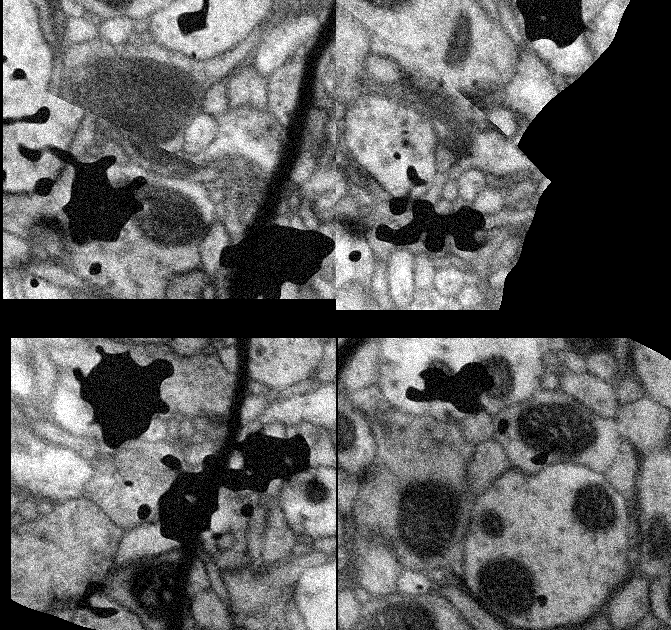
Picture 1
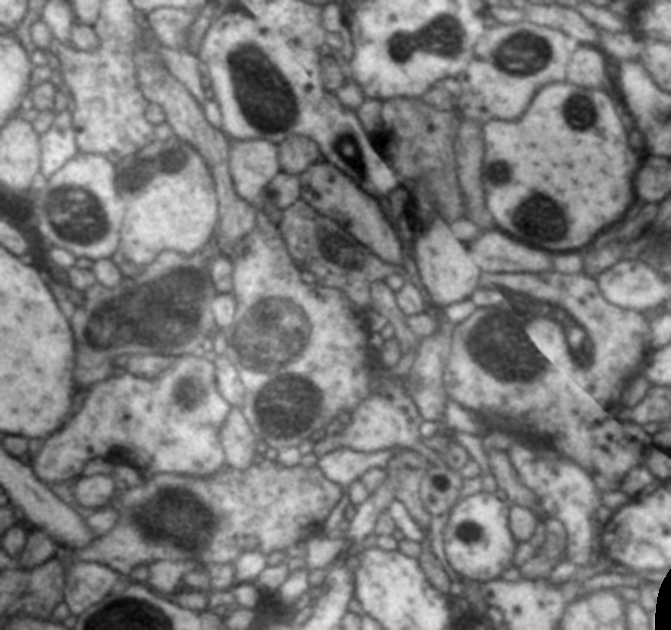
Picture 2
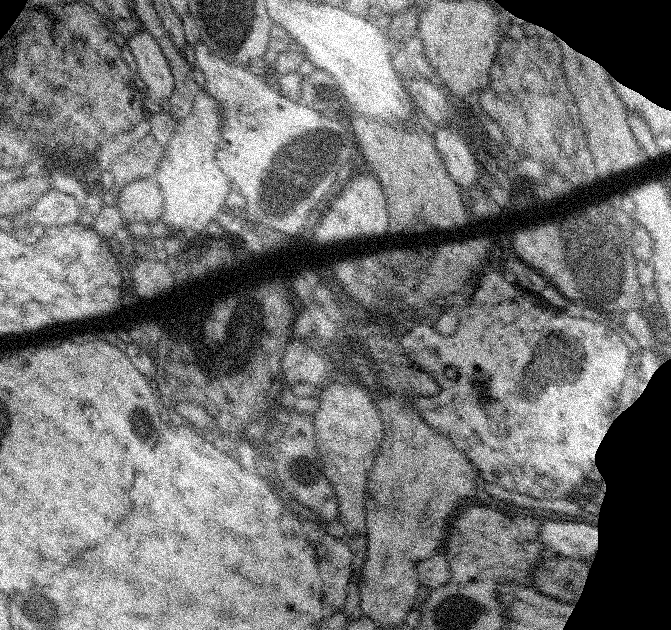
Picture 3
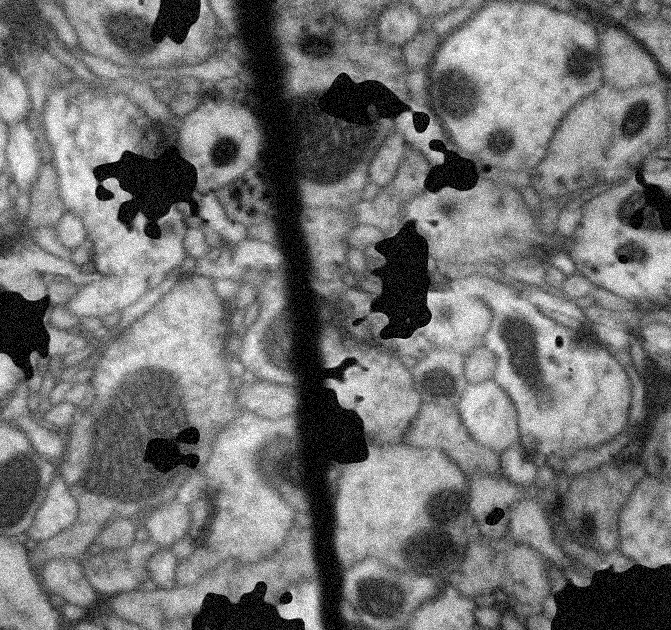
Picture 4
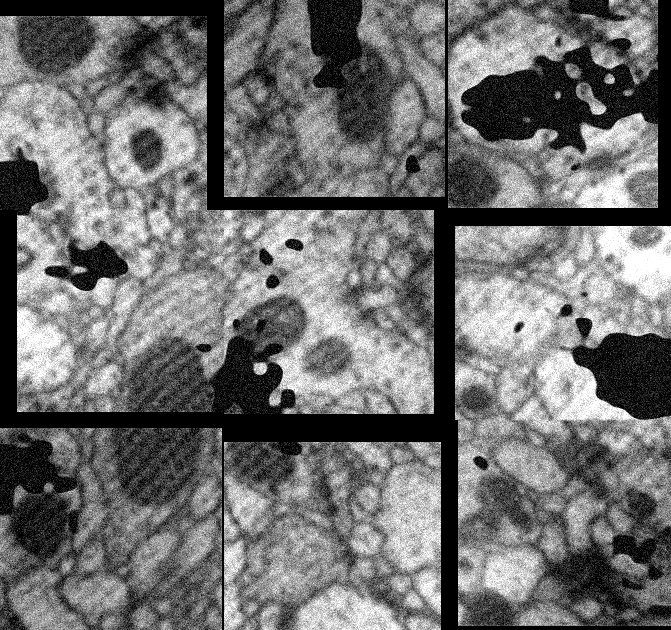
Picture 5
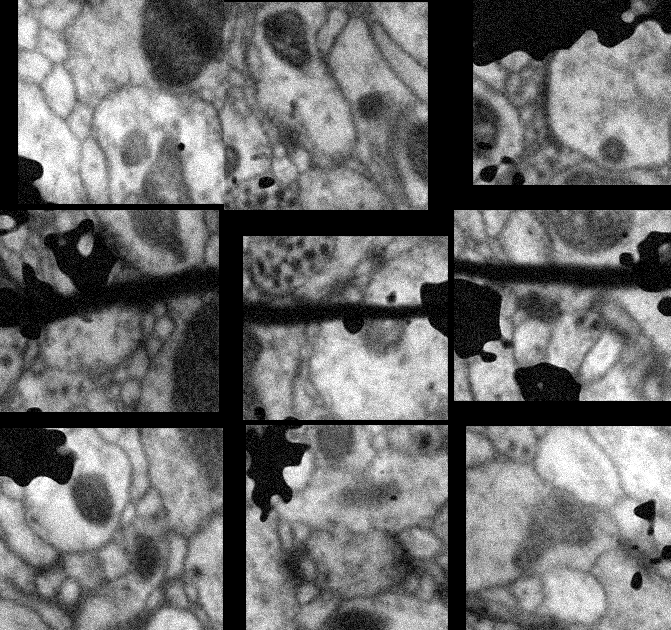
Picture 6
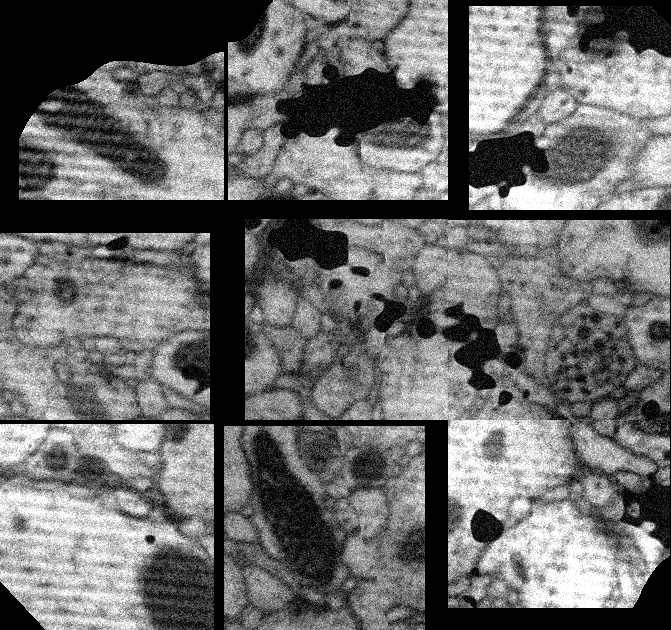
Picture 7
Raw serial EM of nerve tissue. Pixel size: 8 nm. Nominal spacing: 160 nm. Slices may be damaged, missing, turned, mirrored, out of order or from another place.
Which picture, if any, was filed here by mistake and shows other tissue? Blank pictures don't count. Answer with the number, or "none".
3

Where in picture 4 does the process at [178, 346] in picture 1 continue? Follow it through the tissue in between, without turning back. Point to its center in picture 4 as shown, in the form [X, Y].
[275, 401]

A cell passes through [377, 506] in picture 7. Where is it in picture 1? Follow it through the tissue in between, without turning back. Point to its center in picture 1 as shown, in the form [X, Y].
[9, 251]

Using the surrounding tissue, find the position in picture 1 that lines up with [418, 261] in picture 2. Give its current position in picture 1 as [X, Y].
[354, 526]

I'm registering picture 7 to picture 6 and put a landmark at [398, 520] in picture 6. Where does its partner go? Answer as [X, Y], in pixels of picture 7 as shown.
[250, 513]

